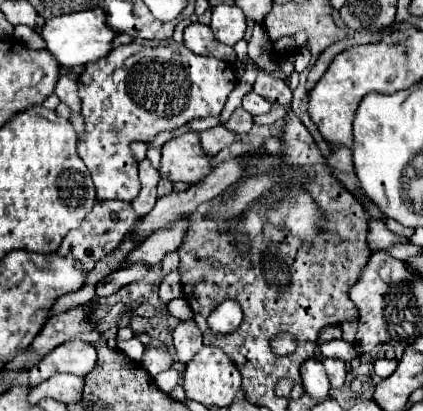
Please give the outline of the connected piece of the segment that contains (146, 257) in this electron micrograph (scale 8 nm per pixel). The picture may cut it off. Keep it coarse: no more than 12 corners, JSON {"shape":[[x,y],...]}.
{"shape":[[189,221],[135,247],[121,267],[157,265],[177,251]]}

